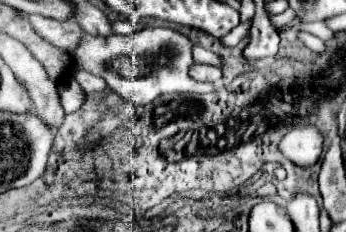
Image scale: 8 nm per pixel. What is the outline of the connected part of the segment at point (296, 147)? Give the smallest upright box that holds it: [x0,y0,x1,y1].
[278,126,322,166]

